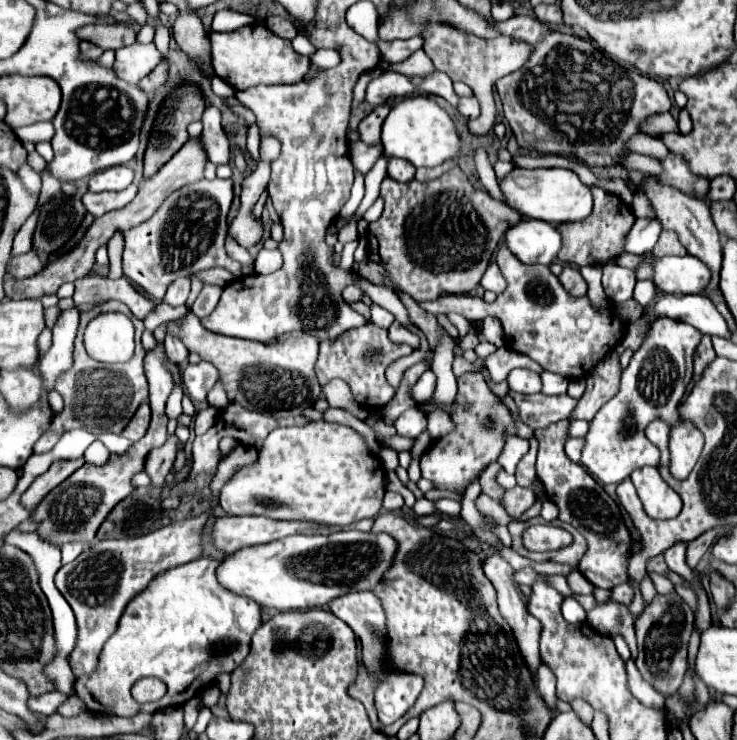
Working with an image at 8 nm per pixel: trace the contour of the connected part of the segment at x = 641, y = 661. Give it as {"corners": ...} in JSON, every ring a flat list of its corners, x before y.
{"corners":[[674,592,668,596,654,596,654,600,646,606,644,614,636,618,636,638,638,638,638,660,636,666,646,682,650,682,656,690,670,696,684,682,688,670,688,640,694,626,692,608]]}

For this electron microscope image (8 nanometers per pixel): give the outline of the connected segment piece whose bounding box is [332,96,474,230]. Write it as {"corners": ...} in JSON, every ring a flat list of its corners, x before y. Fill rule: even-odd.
{"corners":[[412,96,412,98,400,100,398,104,392,106,390,114,386,116,386,120,382,124,382,144,384,144,382,156,374,164,374,170,370,170,370,174,364,178,365,195,362,204,348,219,345,220,339,216,332,224,334,230,341,230,354,216,362,218,366,210,372,206,372,202,380,194,382,180,388,176,386,164,388,164,390,158,402,158,402,160,410,162,414,168,434,168,434,166,438,166,442,162,448,162,448,160,456,160,458,164,460,162,470,164,472,156,474,156,470,144,458,132,452,118,434,100,424,98,424,96]]}

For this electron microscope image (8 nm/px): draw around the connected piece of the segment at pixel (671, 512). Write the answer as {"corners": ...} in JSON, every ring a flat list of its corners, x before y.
{"corners":[[642,466,632,472,632,482,638,490,644,510,650,518,671,519,682,510,682,500,658,474,654,466]]}

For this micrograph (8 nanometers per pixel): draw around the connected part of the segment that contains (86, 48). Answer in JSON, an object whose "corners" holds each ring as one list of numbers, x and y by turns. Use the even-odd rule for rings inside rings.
{"corners":[[82,40,80,48,82,48,82,56,86,56,86,60,98,60,102,56,102,52,104,52,100,46,96,46,96,44,88,42,88,40]]}

